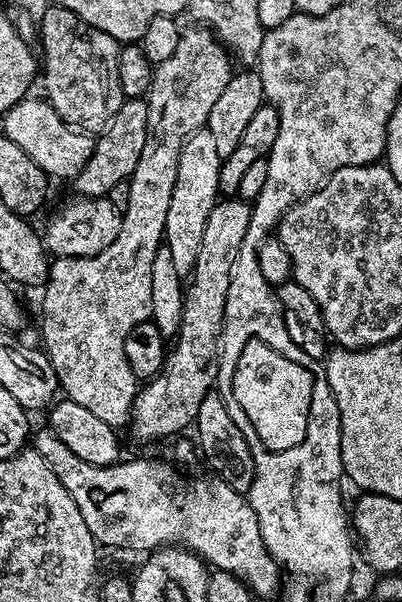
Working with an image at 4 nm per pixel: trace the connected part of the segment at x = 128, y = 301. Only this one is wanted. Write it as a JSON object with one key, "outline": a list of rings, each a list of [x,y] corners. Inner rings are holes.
{"outline":[[[206,27],[195,28],[199,29],[184,28],[179,34],[177,48],[173,50],[173,55],[169,55],[169,59],[165,59],[165,63],[155,66],[153,83],[149,87],[145,98],[147,110],[149,111],[149,123],[145,131],[145,147],[141,151],[141,159],[137,159],[137,167],[133,167],[133,175],[129,178],[129,203],[121,210],[117,239],[113,239],[113,243],[109,243],[109,247],[105,247],[105,251],[101,251],[92,257],[55,257],[50,262],[46,282],[41,289],[41,292],[43,292],[43,318],[39,321],[39,329],[43,332],[41,348],[47,354],[47,358],[51,360],[51,366],[59,380],[59,389],[62,392],[67,392],[64,393],[66,400],[73,403],[81,403],[81,407],[93,411],[93,415],[97,415],[97,419],[102,419],[103,422],[109,423],[113,427],[120,427],[119,425],[126,426],[131,419],[131,408],[135,402],[137,392],[137,378],[129,367],[129,359],[125,359],[125,335],[129,335],[129,331],[133,331],[133,327],[137,327],[137,323],[146,321],[151,316],[153,259],[157,255],[159,246],[164,244],[165,241],[163,236],[165,231],[165,215],[169,215],[169,203],[173,199],[173,183],[177,183],[177,165],[181,163],[181,149],[185,147],[187,140],[197,130],[206,126],[209,119],[209,111],[213,111],[213,107],[217,104],[217,98],[221,96],[221,91],[225,91],[225,87],[229,84],[229,79],[233,72],[233,58],[227,46],[210,29]]]}

